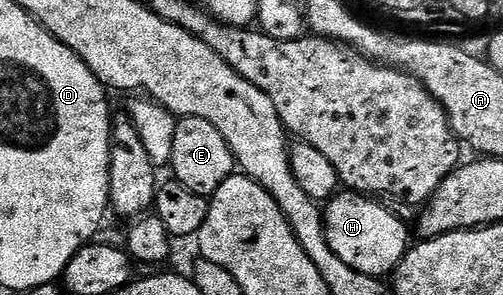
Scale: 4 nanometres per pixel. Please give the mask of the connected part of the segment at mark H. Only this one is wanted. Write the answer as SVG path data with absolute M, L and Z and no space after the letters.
M340 190L326 200L323 224L329 241L329 249L333 249L333 253L337 253L337 257L341 257L341 261L345 261L345 265L349 265L349 269L362 275L387 277L394 272L395 266L405 257L409 240L407 240L406 225L389 208L382 207L379 203L382 202L358 191Z

